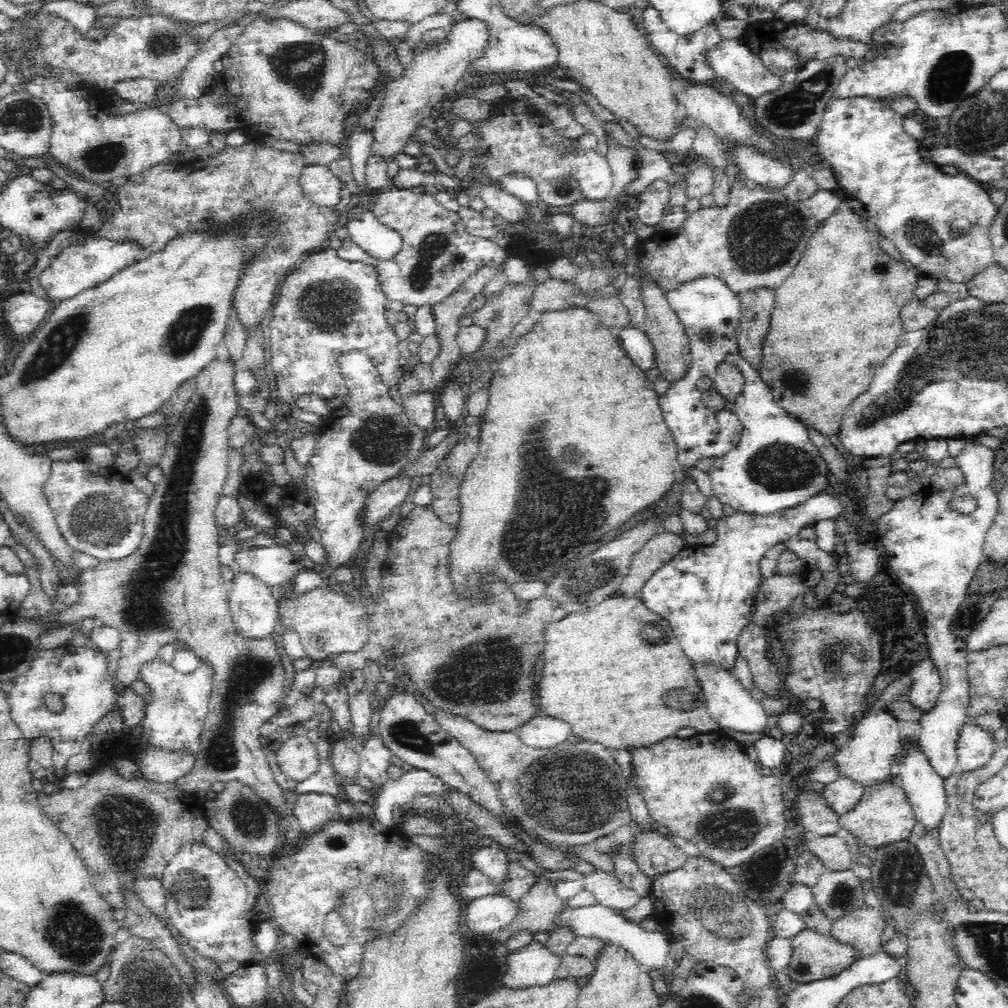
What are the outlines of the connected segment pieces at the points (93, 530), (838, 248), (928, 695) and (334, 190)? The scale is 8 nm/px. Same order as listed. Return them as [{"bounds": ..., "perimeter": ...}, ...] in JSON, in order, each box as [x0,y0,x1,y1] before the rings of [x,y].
[{"bounds":[43,460,149,561],"perimeter":[[[90,460],[54,462],[43,493],[70,547],[104,561],[120,560],[138,550],[149,497],[115,466],[104,468]]]},{"bounds":[759,202,920,436],"perimeter":[[[842,202],[836,213],[823,220],[822,226],[814,231],[792,274],[780,284],[770,330],[762,339],[759,373],[771,386],[773,399],[785,412],[824,436],[837,434],[848,402],[868,390],[876,366],[898,346],[904,333],[900,310],[915,297],[914,290],[918,288],[920,274],[878,246],[874,233]]]},{"bounds":[907,657,942,713],"perimeter":[[[930,657],[915,664],[909,672],[912,686],[907,692],[908,702],[913,708],[927,713],[936,706],[940,691],[942,690],[942,679]]]},{"bounds":[298,165,342,206],"perimeter":[[[312,165],[302,170],[298,180],[302,188],[303,195],[316,204],[321,206],[336,206],[341,201],[342,182],[329,170],[329,166]]]}]

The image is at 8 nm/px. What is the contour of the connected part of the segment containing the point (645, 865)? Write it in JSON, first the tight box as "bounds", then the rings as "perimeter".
{"bounds":[630,830,689,881],"perimeter":[[[638,830],[630,845],[632,860],[642,876],[652,881],[658,876],[678,870],[689,857],[670,837],[657,830]]]}

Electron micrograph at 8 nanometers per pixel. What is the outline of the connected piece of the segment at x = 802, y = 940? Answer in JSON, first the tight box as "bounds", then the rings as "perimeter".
{"bounds":[784,928,856,984],"perimeter":[[[806,928],[793,936],[790,944],[792,945],[792,956],[784,972],[796,984],[809,983],[837,975],[841,970],[853,964],[854,954],[856,954],[848,944],[840,944],[829,935],[818,934]]]}

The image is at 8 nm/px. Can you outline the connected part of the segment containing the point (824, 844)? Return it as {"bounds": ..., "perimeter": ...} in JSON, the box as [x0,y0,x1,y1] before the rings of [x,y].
{"bounds":[804,834,853,872],"perimeter":[[[842,834],[812,836],[804,848],[823,862],[828,872],[848,870],[853,861]]]}

